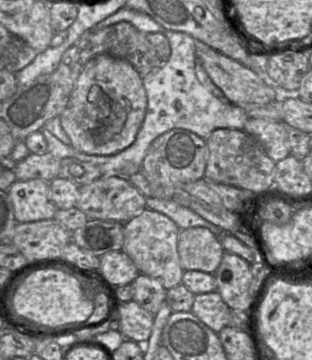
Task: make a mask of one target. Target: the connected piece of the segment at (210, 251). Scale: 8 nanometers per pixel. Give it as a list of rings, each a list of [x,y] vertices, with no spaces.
[[[193,227],[180,230],[178,255],[184,271],[197,270],[214,274],[224,252],[219,238],[209,229]]]

